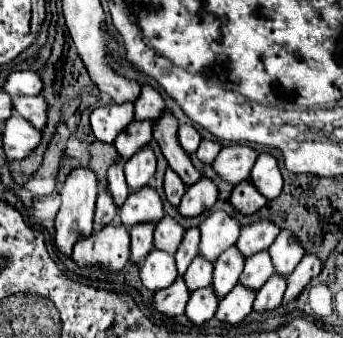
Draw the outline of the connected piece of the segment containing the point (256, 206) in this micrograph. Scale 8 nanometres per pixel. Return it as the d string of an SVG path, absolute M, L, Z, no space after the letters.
M247 180L247 182L241 182L233 188L233 194L231 194L231 206L241 212L241 214L255 214L257 210L261 210L263 206L267 204L267 200L255 190L255 186Z

